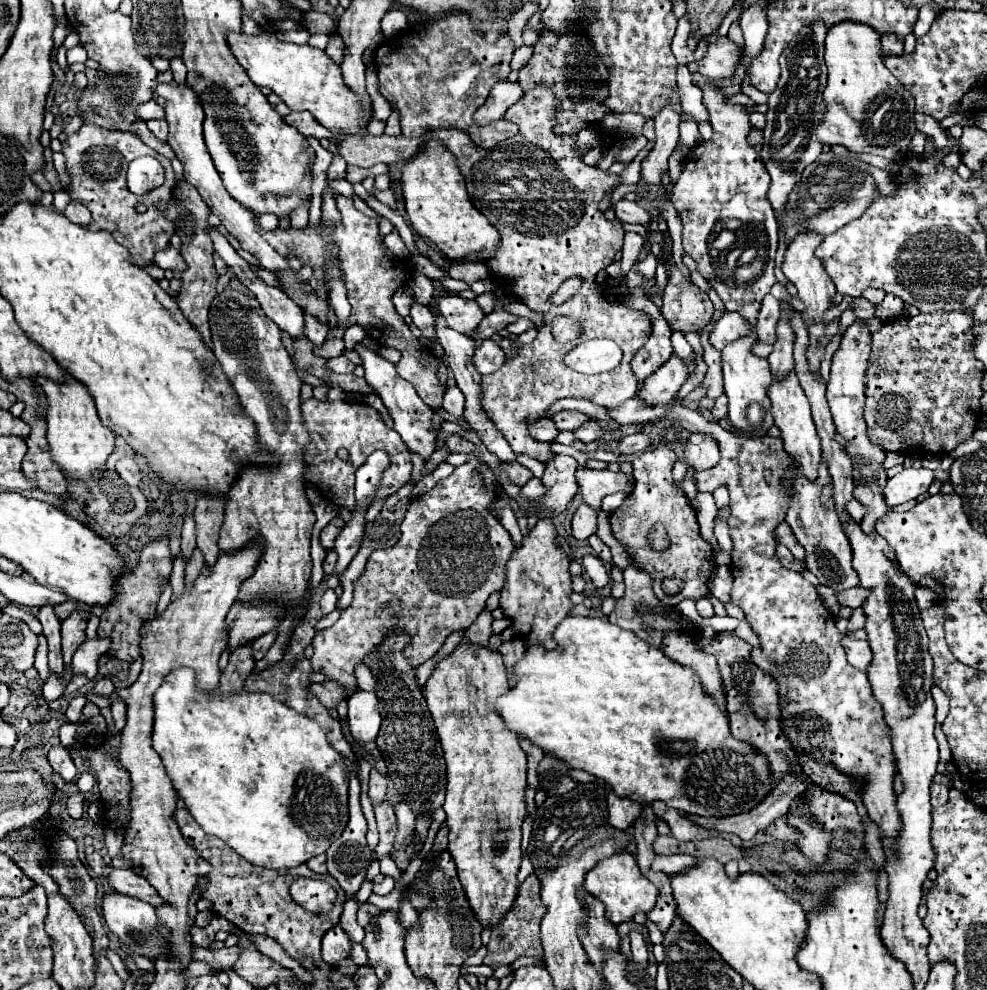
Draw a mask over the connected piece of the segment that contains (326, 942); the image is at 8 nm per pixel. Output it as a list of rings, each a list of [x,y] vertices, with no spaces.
[[[341,926],[331,928],[323,936],[323,958],[327,958],[329,964],[335,966],[339,960],[347,958],[349,952],[351,952],[351,940]]]

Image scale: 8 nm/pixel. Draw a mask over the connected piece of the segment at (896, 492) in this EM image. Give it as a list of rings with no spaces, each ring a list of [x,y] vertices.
[[[927,468],[903,470],[887,480],[887,486],[883,490],[885,502],[889,508],[893,508],[897,504],[915,500],[917,496],[927,494],[927,490],[933,482],[935,482],[933,470],[927,470]]]

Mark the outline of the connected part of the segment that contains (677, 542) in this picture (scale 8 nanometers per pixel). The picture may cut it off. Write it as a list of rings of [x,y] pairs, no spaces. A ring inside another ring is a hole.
[[[659,446],[655,450],[647,450],[647,452],[641,452],[639,456],[635,456],[635,460],[632,462],[635,488],[623,500],[623,504],[609,514],[613,536],[627,548],[633,562],[653,576],[655,596],[663,604],[669,604],[669,606],[679,604],[683,598],[693,598],[693,600],[705,598],[709,592],[707,582],[715,570],[713,550],[699,534],[695,510],[691,508],[685,492],[677,490],[673,486],[671,470],[673,470],[675,462],[677,462],[675,452],[665,448],[665,446]],[[655,524],[663,524],[667,538],[671,540],[665,550],[653,550],[649,546],[649,530]],[[677,576],[683,580],[683,588],[677,596],[669,596],[661,588],[659,580],[677,578]]]

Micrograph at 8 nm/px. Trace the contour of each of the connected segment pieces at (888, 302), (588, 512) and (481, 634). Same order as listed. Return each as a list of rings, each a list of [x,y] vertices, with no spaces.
[[[887,293],[884,300],[876,306],[876,316],[883,321],[899,318],[903,315],[904,302],[894,294]]]
[[[585,502],[573,514],[573,536],[577,540],[587,540],[597,530],[597,510]]]
[[[483,610],[481,614],[479,614],[479,618],[465,630],[465,638],[469,640],[469,642],[477,642],[477,644],[487,644],[487,640],[489,640],[489,636],[491,636],[491,632],[493,632],[493,628],[491,628],[491,624],[493,624],[493,616],[491,616],[491,610]]]

